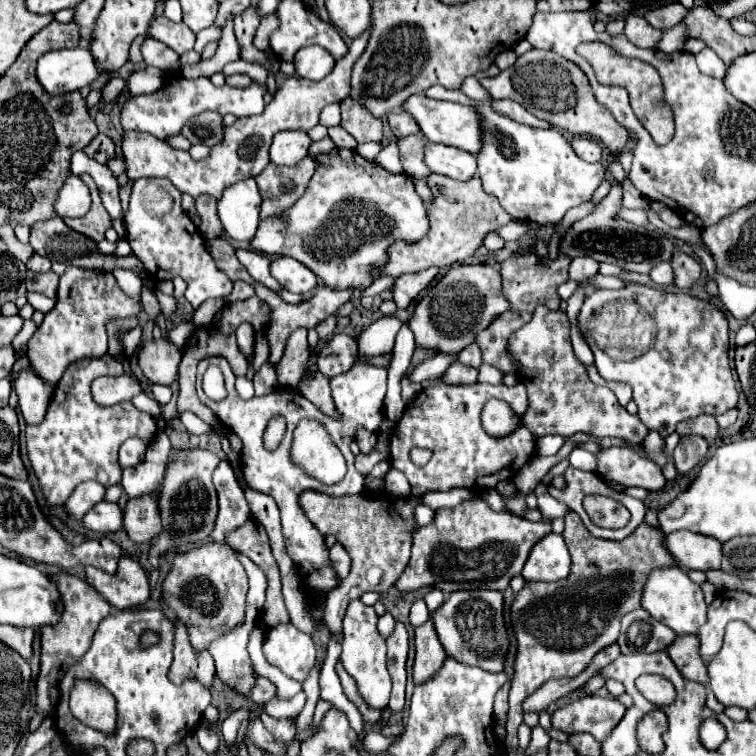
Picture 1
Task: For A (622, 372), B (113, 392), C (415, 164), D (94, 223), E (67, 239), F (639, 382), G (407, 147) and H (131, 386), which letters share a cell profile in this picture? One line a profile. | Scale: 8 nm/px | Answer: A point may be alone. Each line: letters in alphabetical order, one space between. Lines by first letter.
A F
B H
C G
D
E

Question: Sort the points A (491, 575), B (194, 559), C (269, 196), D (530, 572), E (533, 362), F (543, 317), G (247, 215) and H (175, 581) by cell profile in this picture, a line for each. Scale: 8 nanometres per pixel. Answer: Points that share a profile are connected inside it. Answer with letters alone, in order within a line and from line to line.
A
B H
C
D
E F
G

